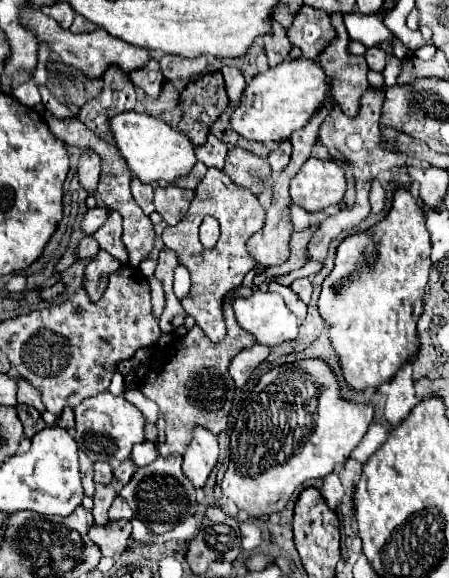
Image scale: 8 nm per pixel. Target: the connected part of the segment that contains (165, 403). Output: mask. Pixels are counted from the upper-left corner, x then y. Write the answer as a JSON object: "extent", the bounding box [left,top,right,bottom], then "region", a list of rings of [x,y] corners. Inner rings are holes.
{"extent":[140,286,256,456],"region":[[[238,286],[224,298],[226,340],[222,340],[220,344],[214,344],[210,342],[202,329],[195,325],[183,337],[184,342],[178,342],[174,350],[164,350],[162,360],[150,370],[150,374],[146,376],[146,382],[140,386],[140,392],[148,396],[150,400],[154,400],[160,408],[158,422],[156,422],[158,426],[156,448],[160,456],[184,454],[184,448],[192,438],[194,426],[204,426],[214,434],[220,434],[226,430],[228,414],[234,400],[234,382],[228,374],[228,364],[242,348],[250,348],[256,344],[254,336],[250,334],[244,336],[242,328],[238,328],[234,310],[230,308],[230,300],[234,300],[234,296],[250,296],[250,294],[252,294],[252,288]]]}

